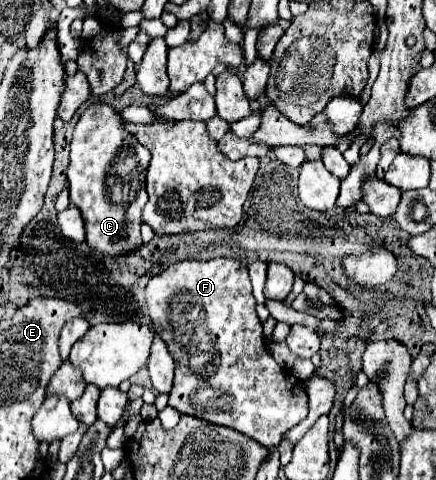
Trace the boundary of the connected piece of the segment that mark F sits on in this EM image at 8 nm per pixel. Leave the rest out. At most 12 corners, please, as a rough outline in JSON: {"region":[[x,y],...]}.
{"region":[[244,263],[150,279],[170,407],[264,447],[308,415],[266,351]]}

